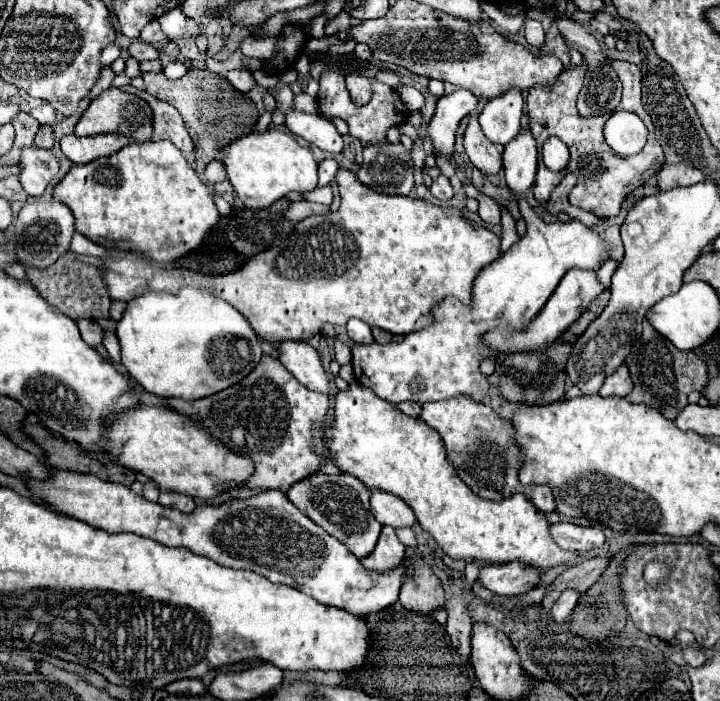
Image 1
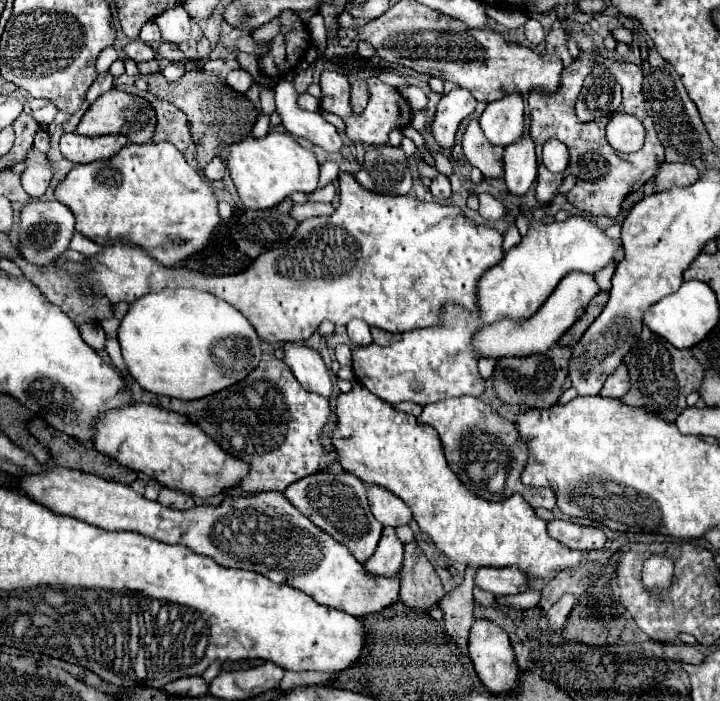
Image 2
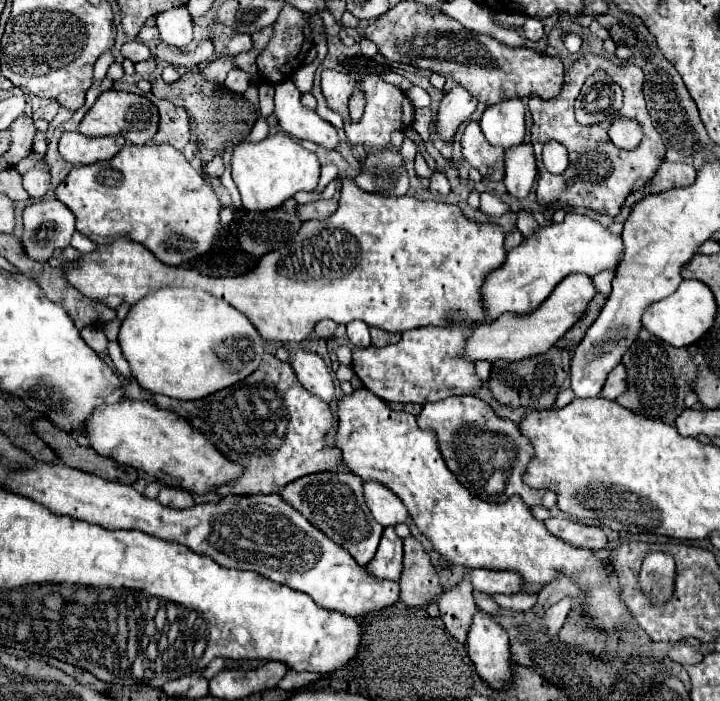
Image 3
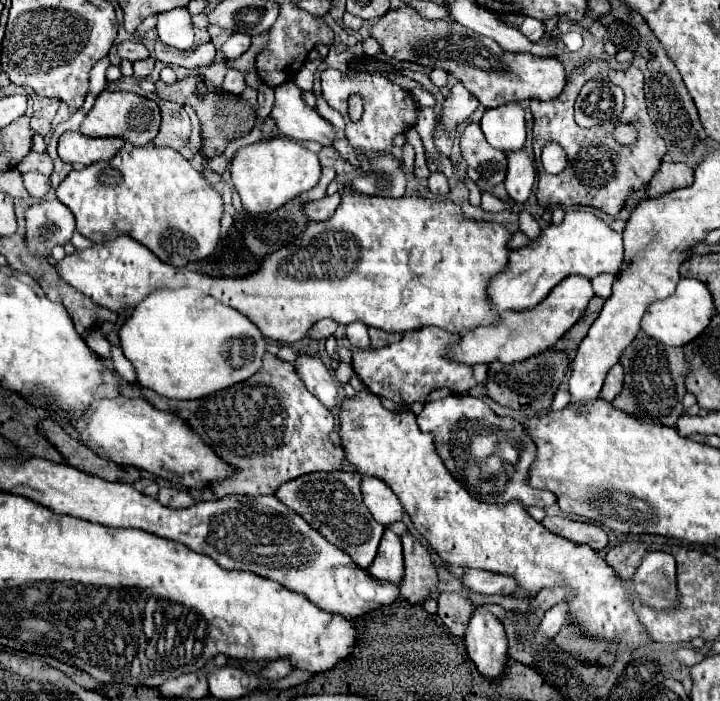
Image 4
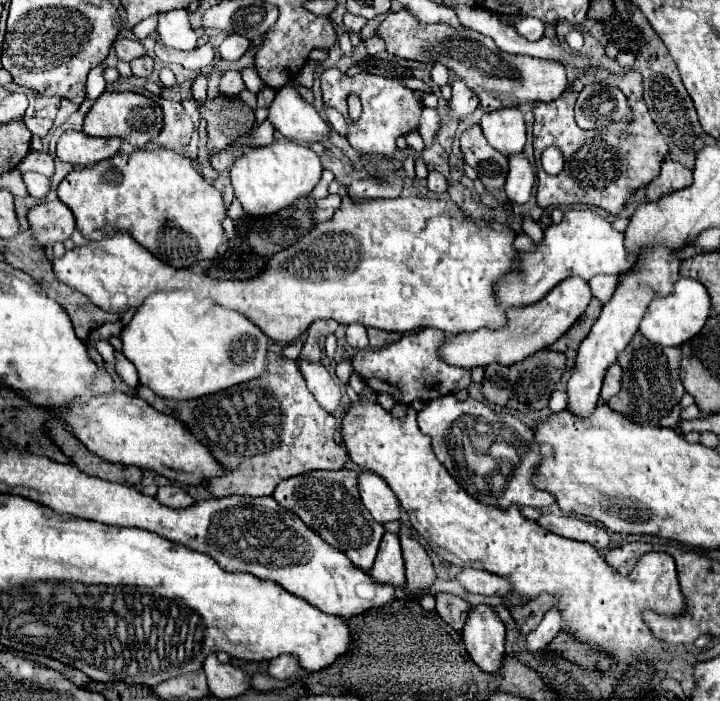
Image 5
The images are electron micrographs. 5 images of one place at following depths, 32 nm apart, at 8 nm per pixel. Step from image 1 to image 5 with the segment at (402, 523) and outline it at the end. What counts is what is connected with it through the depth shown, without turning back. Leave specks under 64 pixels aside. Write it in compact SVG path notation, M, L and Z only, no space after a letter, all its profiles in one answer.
M360 472L358 488L364 506L370 510L376 522L386 524L386 522L400 520L400 502L380 476L370 472Z

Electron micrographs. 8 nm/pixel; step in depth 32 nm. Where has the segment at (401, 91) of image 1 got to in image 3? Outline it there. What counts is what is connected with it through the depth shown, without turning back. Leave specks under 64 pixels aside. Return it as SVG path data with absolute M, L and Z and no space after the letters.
M412 86L412 88L408 88L404 94L408 96L408 100L412 102L414 108L426 108L426 106L430 104L430 96L428 96L428 92L422 90L420 86Z

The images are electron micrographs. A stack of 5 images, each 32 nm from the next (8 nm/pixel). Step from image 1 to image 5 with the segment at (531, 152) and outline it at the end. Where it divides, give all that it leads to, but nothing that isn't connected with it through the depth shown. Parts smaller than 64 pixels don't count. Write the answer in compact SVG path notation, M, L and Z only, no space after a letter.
M522 152L516 156L508 156L508 162L510 162L510 170L504 184L506 196L516 204L526 204L534 186L532 164Z

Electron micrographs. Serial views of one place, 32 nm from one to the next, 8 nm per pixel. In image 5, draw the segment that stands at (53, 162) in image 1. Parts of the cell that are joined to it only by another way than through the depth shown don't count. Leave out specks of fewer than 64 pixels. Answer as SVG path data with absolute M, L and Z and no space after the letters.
M26 172L26 174L22 174L22 178L24 178L24 184L26 184L30 196L42 200L50 192L50 178L46 178L38 172Z

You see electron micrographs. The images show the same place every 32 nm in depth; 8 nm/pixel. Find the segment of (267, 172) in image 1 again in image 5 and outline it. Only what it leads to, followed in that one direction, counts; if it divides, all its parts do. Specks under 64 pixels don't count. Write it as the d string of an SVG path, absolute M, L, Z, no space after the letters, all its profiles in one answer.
M276 138L268 146L248 146L240 158L230 168L230 180L234 194L238 196L246 214L262 216L286 208L296 198L306 196L318 184L322 176L322 164L318 154L310 148L290 142L286 138Z

